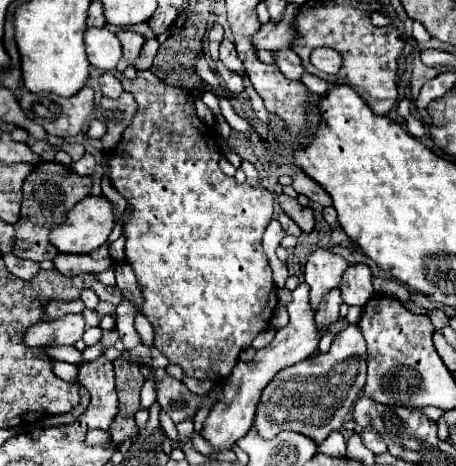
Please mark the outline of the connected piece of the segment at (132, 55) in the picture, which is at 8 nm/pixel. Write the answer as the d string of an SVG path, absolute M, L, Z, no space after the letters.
M120 30L116 36L118 36L120 44L122 44L122 60L118 62L116 70L122 72L124 68L128 68L128 66L134 64L136 56L138 56L140 50L142 50L144 36L140 36L140 34L136 34L136 32L130 32L130 30Z

